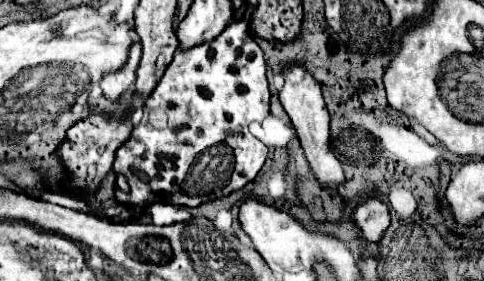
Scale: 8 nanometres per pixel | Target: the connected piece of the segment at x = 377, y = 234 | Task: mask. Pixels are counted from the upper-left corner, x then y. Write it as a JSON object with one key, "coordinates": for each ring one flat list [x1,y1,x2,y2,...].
{"coordinates":[[367,199,355,207,351,217,367,241,379,241,389,227,389,209,381,199]]}

